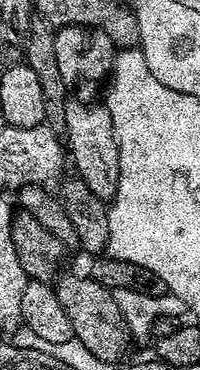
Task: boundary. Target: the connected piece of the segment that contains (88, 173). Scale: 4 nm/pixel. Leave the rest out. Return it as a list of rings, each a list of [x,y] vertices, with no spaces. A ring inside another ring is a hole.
[[[70,99],[65,105],[63,140],[67,145],[68,159],[71,164],[73,160],[73,168],[77,171],[74,173],[80,180],[87,182],[87,186],[91,186],[91,194],[95,194],[100,200],[112,201],[113,196],[117,193],[117,183],[119,182],[119,146],[115,140],[115,126],[111,126],[111,114],[105,109],[104,103]]]

